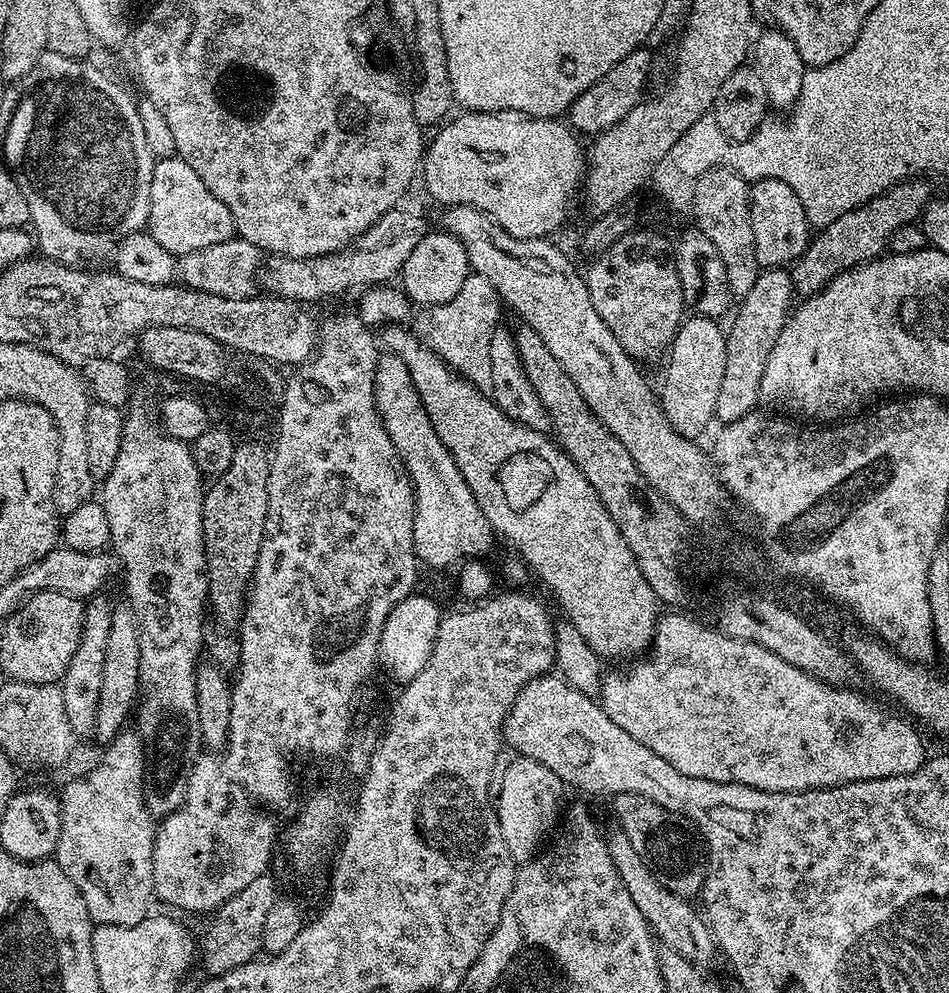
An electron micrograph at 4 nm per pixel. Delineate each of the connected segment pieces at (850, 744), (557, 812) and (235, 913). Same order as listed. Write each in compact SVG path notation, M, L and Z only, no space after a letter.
M672 610L669 616L661 615L656 622L656 633L652 639L652 647L648 649L643 658L629 663L625 672L610 671L603 677L598 703L600 707L614 718L614 723L622 726L630 738L638 738L642 746L650 746L654 754L666 758L674 770L682 770L682 774L690 774L690 778L706 778L710 782L730 782L754 786L760 790L771 792L805 792L811 788L833 788L839 784L849 784L858 780L877 780L878 778L890 778L891 776L909 776L914 774L924 764L924 740L907 724L909 721L903 715L895 716L884 708L879 708L872 700L859 696L859 691L850 688L836 688L833 684L814 678L803 672L798 666L790 666L778 654L766 650L766 646L760 646L749 640L739 640L733 636L727 636L715 627L707 628L700 620L692 616L683 616L682 613Z
M522 755L512 759L516 760L503 765L502 792L495 797L494 807L498 822L502 826L502 838L506 838L506 846L513 860L517 865L522 865L545 847L544 839L548 835L553 835L562 816L560 795L566 792L566 786L558 778L558 774L542 766L542 762Z
M265 874L254 878L246 890L238 890L234 898L230 898L220 908L216 909L208 929L204 932L202 940L202 964L204 960L205 973L208 976L221 976L246 962L257 959L263 942L263 926L266 914L277 900L277 881L271 875Z

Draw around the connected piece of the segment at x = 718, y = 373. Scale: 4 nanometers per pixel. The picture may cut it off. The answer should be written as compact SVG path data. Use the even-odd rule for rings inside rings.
M689 315L676 331L672 347L667 353L668 369L664 372L664 385L658 388L660 405L664 407L670 426L683 436L700 438L704 427L713 423L718 402L718 390L722 386L722 373L726 371L725 329L719 328L710 316Z

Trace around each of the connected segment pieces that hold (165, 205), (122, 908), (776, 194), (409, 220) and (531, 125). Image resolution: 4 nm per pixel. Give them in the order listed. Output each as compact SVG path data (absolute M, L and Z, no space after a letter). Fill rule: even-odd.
M160 158L156 160L156 165L150 178L150 214L146 230L165 250L170 250L170 254L177 258L190 254L194 250L206 250L206 246L218 246L218 242L226 242L233 239L236 227L234 218L210 190L206 190L206 182L190 170L187 162L179 158Z
M121 730L105 748L108 749L101 754L96 768L74 777L64 792L59 793L60 837L54 859L66 878L78 886L93 925L134 926L149 916L151 908L148 907L154 904L152 855L156 849L156 828L154 817L144 801L144 743L139 732Z
M757 180L751 185L750 218L754 230L754 254L758 254L761 269L791 266L808 248L810 225L798 194L781 180Z
M404 206L391 208L374 226L367 228L361 236L356 237L348 247L341 252L335 252L329 256L315 256L314 258L290 258L289 256L269 255L263 261L258 273L259 283L265 293L273 296L281 296L287 300L324 300L327 296L340 296L343 292L348 292L351 288L363 289L365 286L387 285L395 281L401 275L406 260L413 253L414 248L430 231L429 225L424 225L424 220L416 212L407 212Z
M465 111L464 116L457 120L449 119L439 129L436 137L431 137L426 151L422 157L422 180L424 176L424 188L440 203L440 206L470 206L485 212L491 220L498 222L506 234L514 234L514 238L526 238L527 240L538 240L547 237L548 232L556 232L568 220L568 211L572 208L572 199L577 199L578 185L583 181L586 171L586 152L580 148L581 137L567 123L559 124L561 121L556 118L545 118L542 116L525 116L519 112L469 112Z

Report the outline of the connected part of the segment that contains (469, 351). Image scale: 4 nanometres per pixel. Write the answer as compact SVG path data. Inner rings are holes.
M469 274L458 294L449 301L430 305L423 309L416 320L416 337L434 354L443 358L453 372L469 380L473 386L485 394L492 390L492 367L490 366L490 338L501 323L502 301L498 290L486 282L486 278Z

